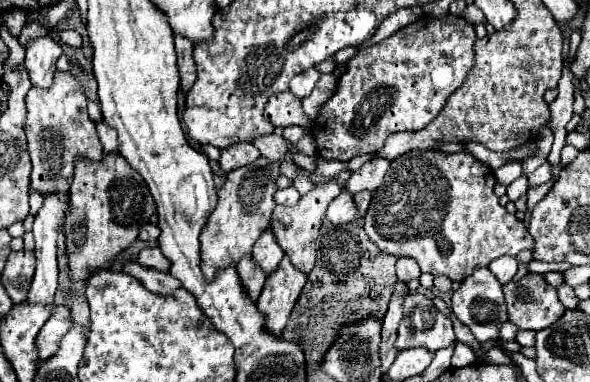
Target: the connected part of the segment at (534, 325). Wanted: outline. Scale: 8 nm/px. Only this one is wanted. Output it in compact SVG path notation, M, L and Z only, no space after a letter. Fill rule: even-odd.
M527 274L517 282L505 284L503 294L507 318L519 330L543 330L565 312L557 290L549 286L541 274Z

